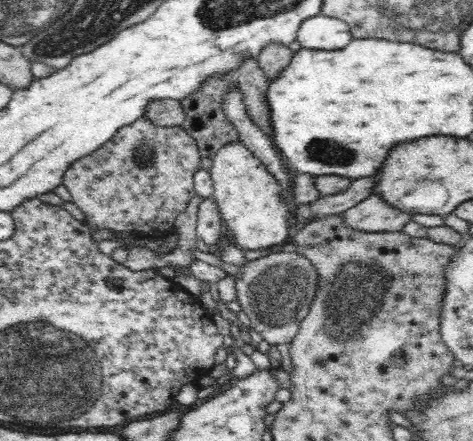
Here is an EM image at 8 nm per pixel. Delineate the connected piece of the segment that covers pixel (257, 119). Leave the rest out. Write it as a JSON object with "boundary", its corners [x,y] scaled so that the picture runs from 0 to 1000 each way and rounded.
{"boundary":[[[518,138],[505,156],[505,197],[514,211],[518,252],[531,268],[531,279],[548,288],[569,317],[577,320],[577,288],[573,288],[573,247],[564,234],[564,175],[548,156],[543,138]]]}

